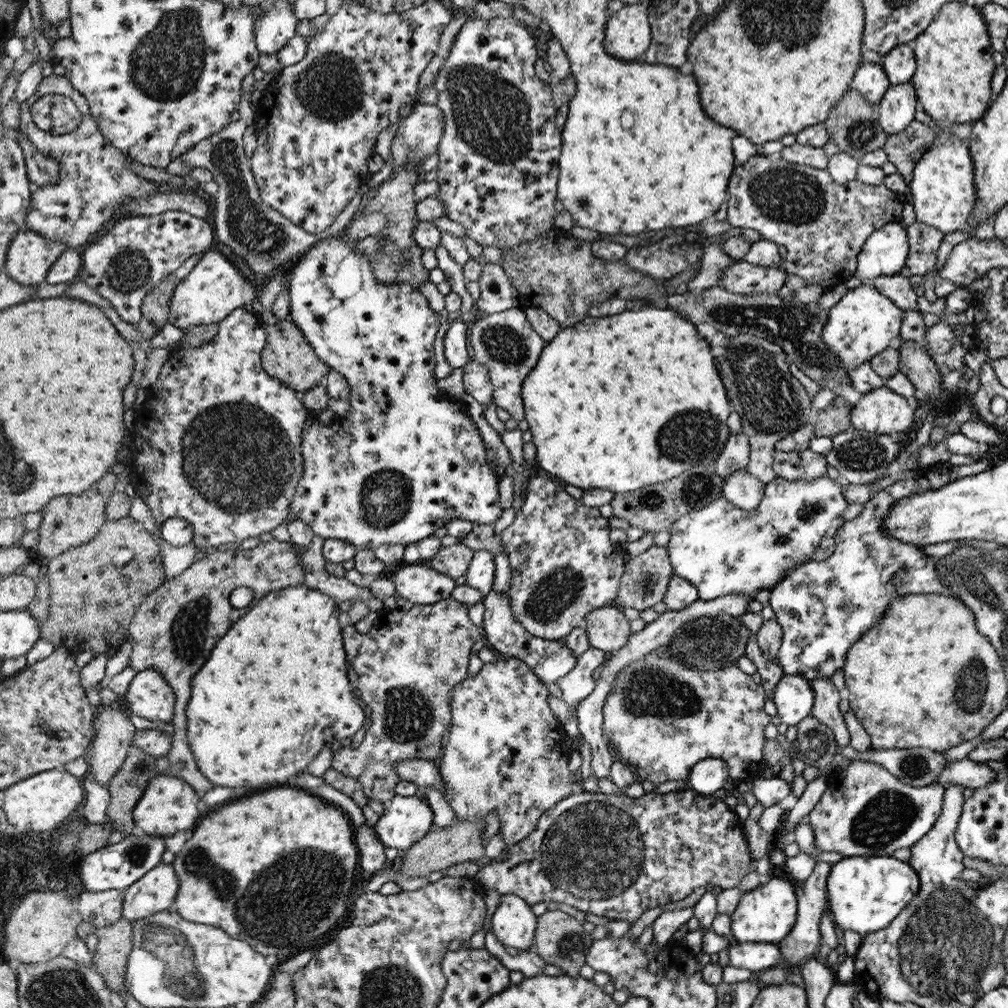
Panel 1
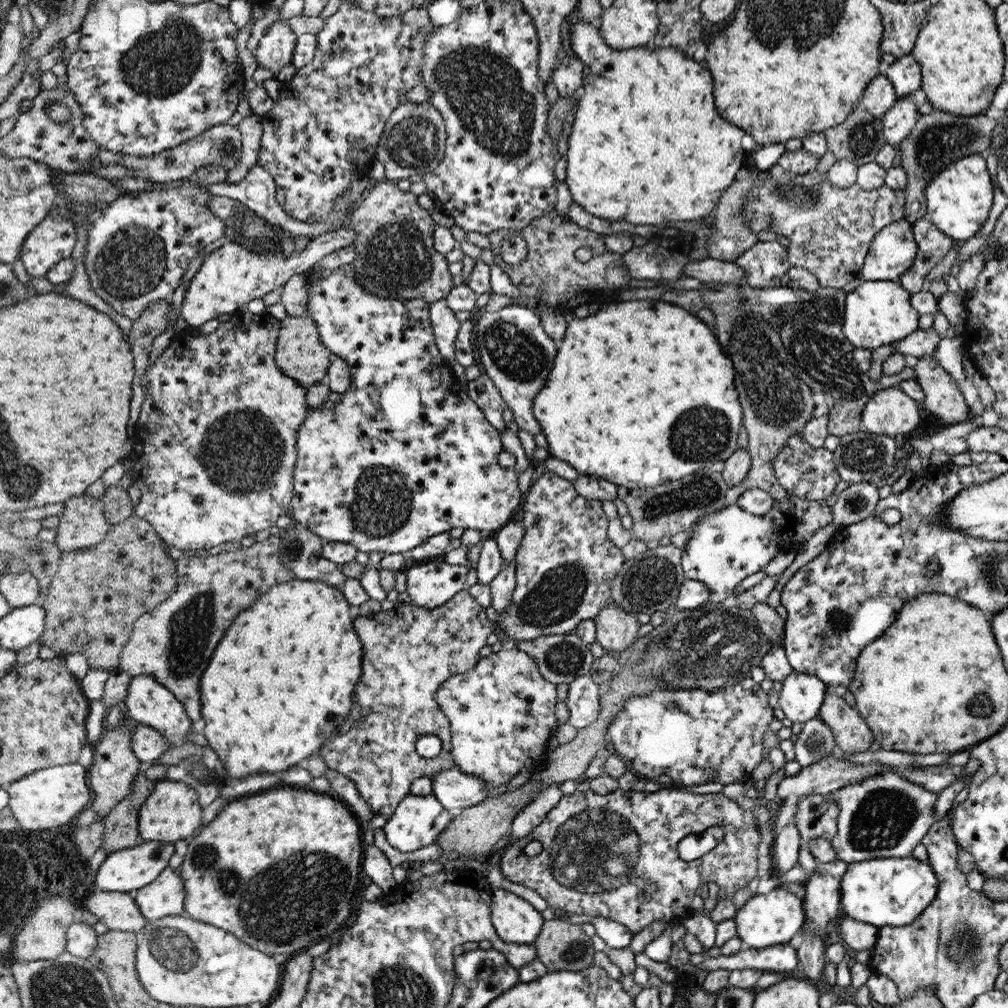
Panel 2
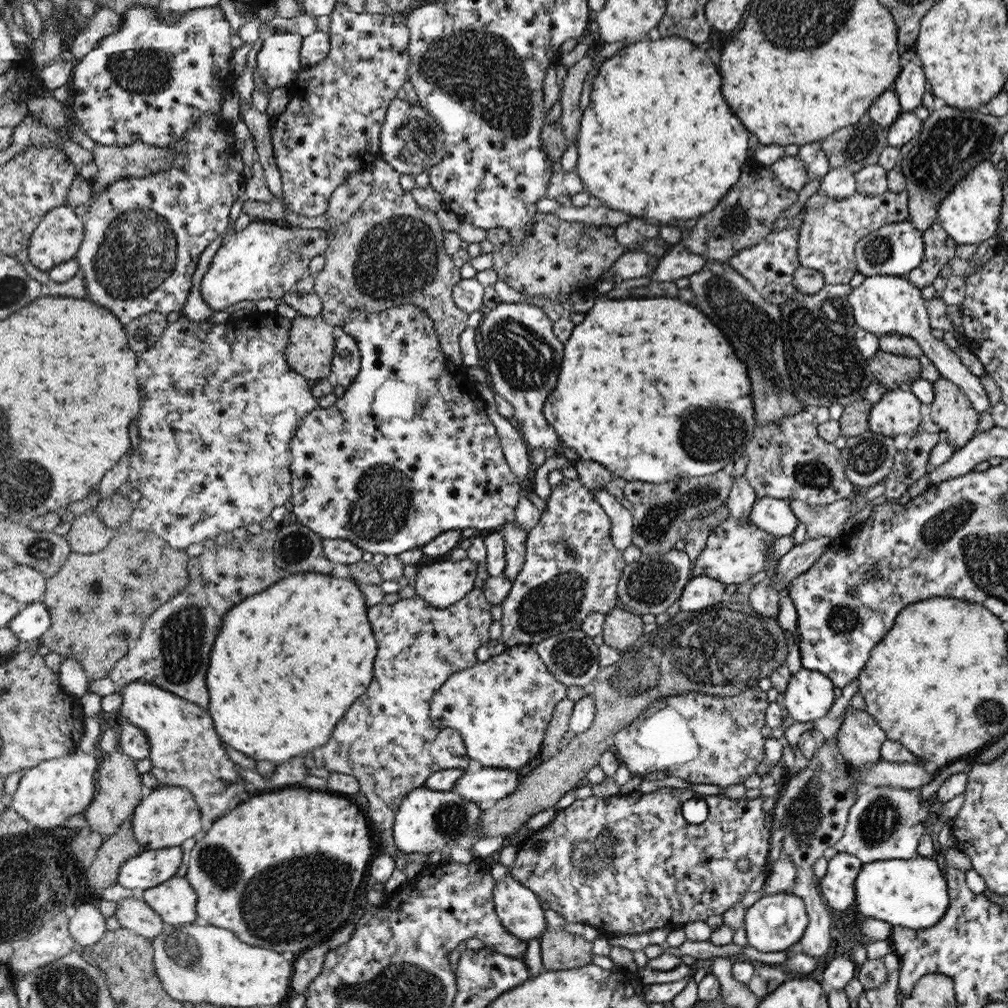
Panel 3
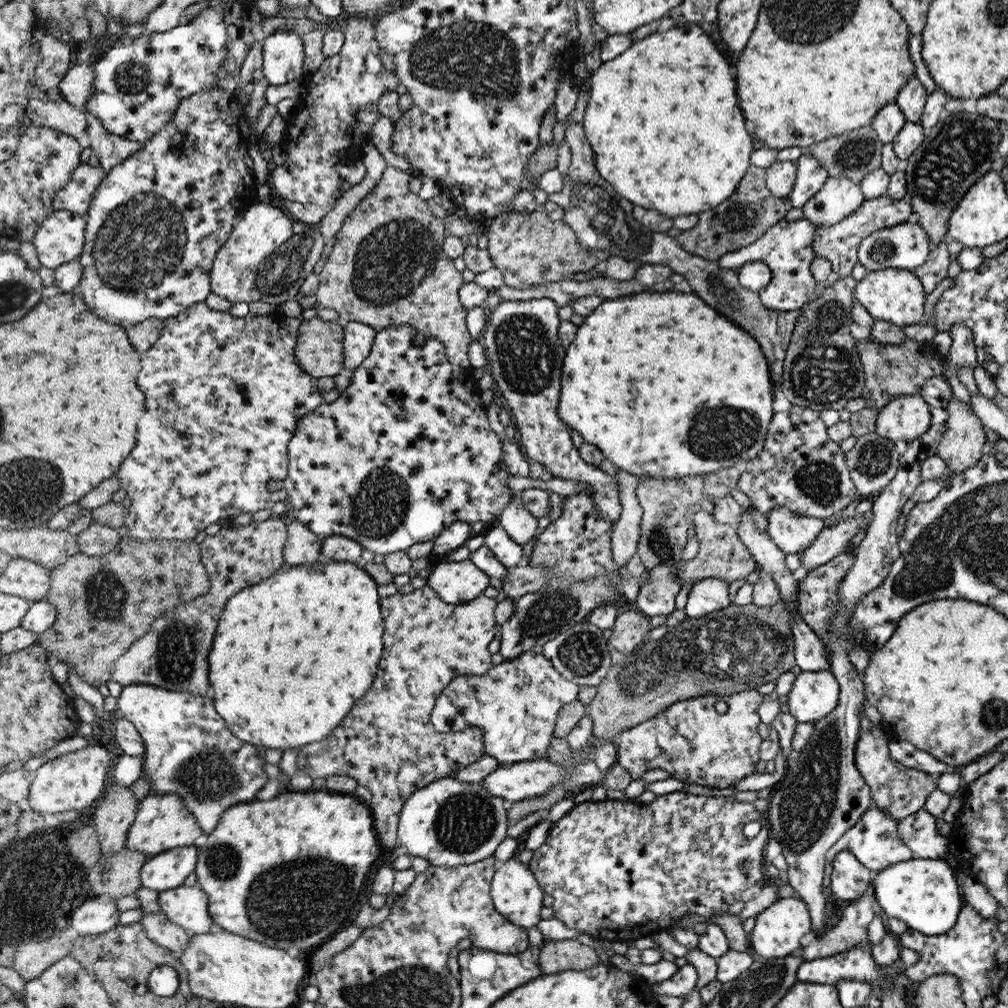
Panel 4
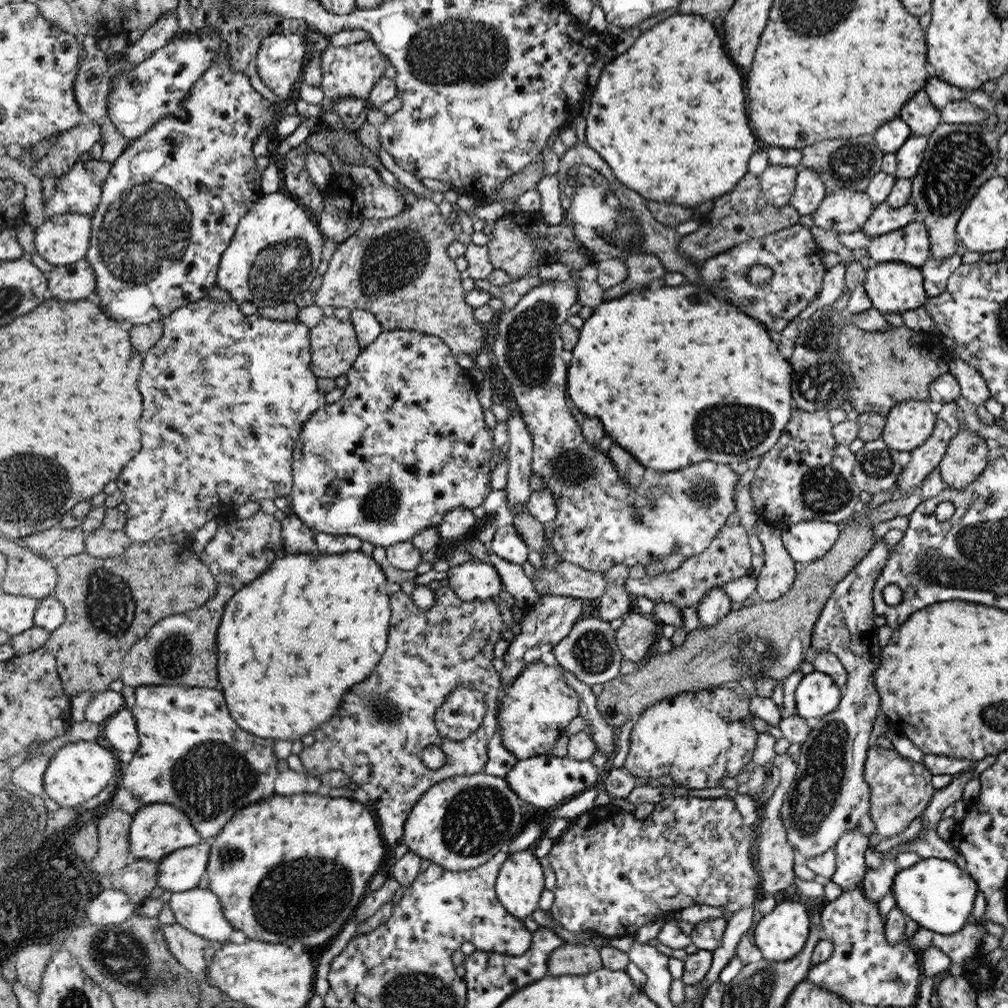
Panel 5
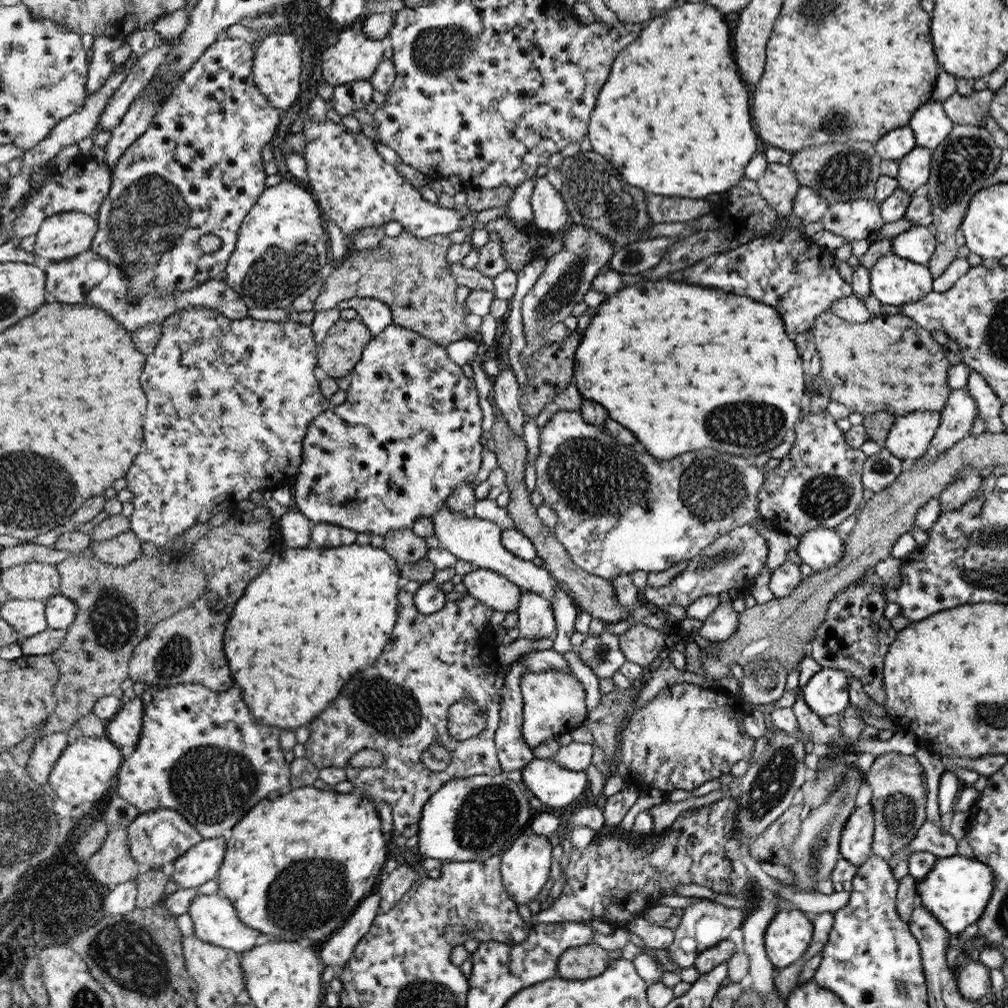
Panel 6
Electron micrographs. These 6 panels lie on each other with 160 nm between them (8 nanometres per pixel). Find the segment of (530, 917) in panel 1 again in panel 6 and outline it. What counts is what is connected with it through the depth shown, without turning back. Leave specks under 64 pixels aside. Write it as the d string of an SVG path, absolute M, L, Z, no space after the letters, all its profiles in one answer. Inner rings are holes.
M523 834L522 838L516 838L503 851L501 855L501 878L506 878L506 890L517 902L517 905L528 905L540 894L540 890L548 884L550 878L550 866L552 866L552 846L546 840L545 835Z

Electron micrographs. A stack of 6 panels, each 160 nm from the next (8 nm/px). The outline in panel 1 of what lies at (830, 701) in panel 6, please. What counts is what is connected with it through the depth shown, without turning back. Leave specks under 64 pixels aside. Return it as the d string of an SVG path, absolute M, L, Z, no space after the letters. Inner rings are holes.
M784 675L770 692L782 724L798 725L812 714L816 693L802 675Z

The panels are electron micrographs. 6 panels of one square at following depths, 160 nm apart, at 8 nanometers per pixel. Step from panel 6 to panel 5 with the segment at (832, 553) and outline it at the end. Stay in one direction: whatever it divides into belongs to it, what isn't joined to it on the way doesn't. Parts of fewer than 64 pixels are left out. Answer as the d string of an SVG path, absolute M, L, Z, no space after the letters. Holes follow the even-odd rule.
M822 520L790 524L781 532L784 546L794 562L811 563L824 557L840 537L841 525Z

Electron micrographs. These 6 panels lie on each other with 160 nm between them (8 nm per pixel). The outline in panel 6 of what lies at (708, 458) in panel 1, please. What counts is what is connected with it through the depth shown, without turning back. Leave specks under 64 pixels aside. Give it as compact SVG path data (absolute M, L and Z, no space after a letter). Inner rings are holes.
M668 277L658 281L646 279L641 284L625 285L622 290L613 293L597 307L595 317L589 322L585 331L582 331L580 346L575 352L576 370L573 382L578 386L583 400L588 399L603 405L607 409L608 417L630 428L630 432L640 440L640 444L646 446L645 450L656 459L670 461L678 455L710 448L730 455L756 458L762 452L771 452L778 444L782 444L786 430L790 430L802 414L800 400L804 396L806 390L804 382L807 380L804 380L802 360L798 358L796 346L786 334L788 331L784 317L769 303L758 302L746 295L722 294L720 290L700 288L684 281L671 281Z

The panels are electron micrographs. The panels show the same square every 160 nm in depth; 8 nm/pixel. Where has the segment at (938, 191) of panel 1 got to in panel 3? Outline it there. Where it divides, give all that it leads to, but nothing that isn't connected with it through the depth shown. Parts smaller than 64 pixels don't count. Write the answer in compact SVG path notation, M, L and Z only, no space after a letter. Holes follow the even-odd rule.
M981 162L966 178L944 198L938 208L938 224L957 244L977 246L996 234L1002 208L1002 184L1000 174L992 162Z

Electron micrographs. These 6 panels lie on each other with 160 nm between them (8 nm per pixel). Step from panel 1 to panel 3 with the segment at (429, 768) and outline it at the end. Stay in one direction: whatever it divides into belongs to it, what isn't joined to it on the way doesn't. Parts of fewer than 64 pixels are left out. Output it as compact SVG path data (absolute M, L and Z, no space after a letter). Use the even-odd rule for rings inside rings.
M482 767L477 772L466 769L454 783L453 791L461 794L464 800L480 804L486 800L500 800L511 795L522 778L519 770Z

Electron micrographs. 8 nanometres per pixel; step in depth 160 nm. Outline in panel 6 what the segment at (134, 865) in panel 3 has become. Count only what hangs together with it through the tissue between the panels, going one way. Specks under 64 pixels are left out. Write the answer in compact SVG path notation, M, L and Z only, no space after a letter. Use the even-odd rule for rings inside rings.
M218 837L199 842L182 857L174 861L174 874L170 877L178 888L199 889L216 878L225 853L226 838Z

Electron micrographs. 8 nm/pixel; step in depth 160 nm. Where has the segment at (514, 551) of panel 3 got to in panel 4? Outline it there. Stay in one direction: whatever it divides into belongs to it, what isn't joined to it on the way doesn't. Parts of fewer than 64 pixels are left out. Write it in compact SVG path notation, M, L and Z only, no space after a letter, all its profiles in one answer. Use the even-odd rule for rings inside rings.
M514 493L514 498L511 498L505 512L498 518L498 524L514 542L524 546L534 539L539 520L526 510L520 500L520 493Z

